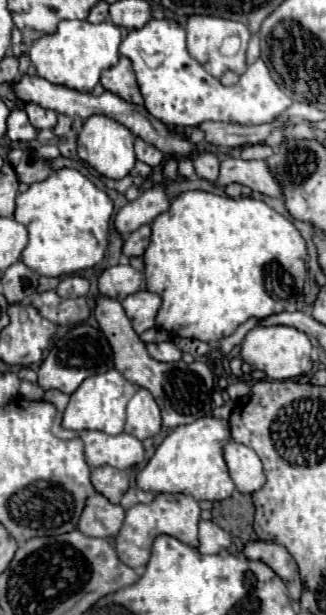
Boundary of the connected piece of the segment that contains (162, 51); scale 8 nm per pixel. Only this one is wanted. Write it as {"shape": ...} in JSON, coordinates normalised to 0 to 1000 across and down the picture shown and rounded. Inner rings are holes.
{"shape":[[[469,29],[439,46],[402,49],[371,68],[365,88],[408,101],[420,137],[445,159],[445,176],[475,192],[543,208],[592,208],[635,195],[807,202],[831,198],[893,169],[893,159],[880,159],[837,133],[807,98],[776,101],[721,140],[684,140],[666,127],[635,120],[604,98],[580,91],[567,49],[531,29]]]}

